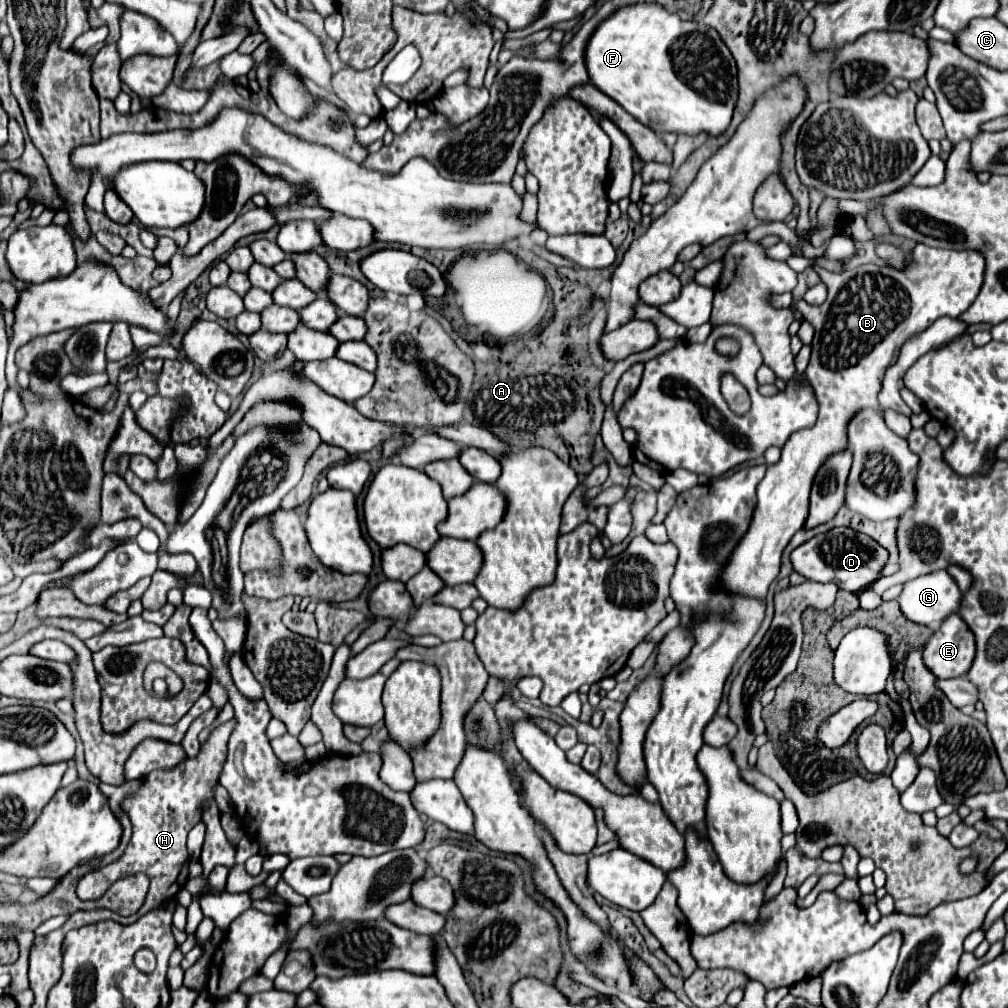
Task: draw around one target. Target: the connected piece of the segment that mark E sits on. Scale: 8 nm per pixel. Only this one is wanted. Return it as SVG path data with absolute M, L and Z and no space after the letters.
M951 613L947 621L929 637L923 661L937 679L953 679L967 673L975 657L975 637L965 621Z

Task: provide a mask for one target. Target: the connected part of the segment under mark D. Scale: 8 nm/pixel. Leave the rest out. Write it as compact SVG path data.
M835 527L823 535L815 535L809 541L801 543L791 553L791 563L793 569L809 581L835 583L845 591L859 593L879 579L879 571L887 563L887 551L863 533L857 533L849 527Z

